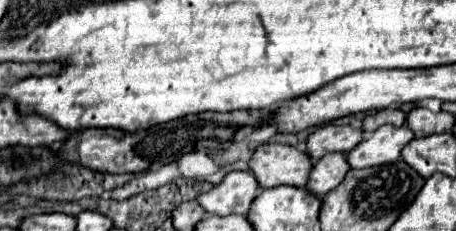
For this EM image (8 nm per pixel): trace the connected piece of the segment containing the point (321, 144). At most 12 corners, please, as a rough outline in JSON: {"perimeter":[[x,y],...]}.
{"perimeter":[[325,125],[309,135],[313,161],[347,153],[363,141],[363,129]]}

